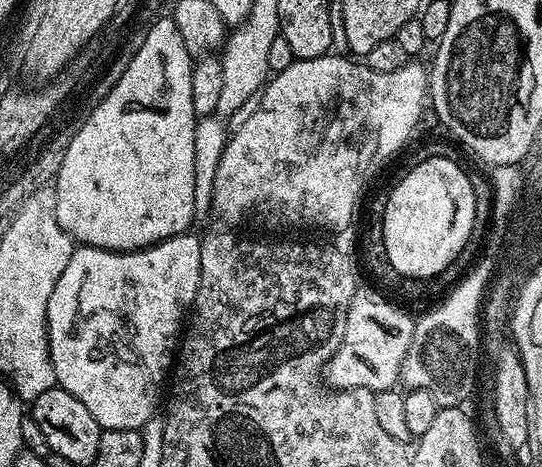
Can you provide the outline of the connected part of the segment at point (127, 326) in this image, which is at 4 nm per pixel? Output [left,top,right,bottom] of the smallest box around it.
[47,236,201,429]

